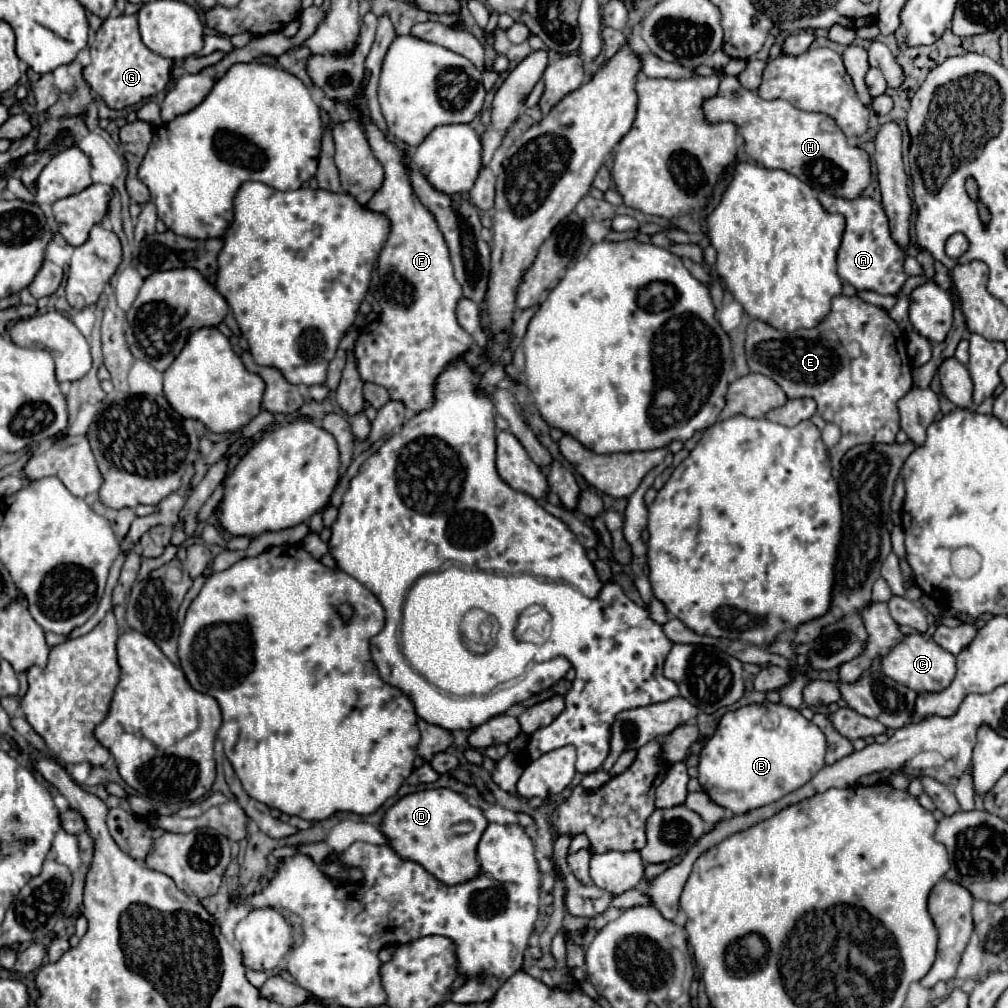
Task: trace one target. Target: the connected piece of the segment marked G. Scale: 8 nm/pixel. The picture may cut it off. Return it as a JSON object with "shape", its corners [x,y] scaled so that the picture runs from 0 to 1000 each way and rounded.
{"shape":[[[117,15],[103,19],[101,27],[95,33],[93,43],[89,45],[91,61],[83,68],[83,78],[89,88],[103,98],[109,108],[121,108],[127,104],[135,104],[141,98],[147,98],[159,92],[169,80],[171,61],[163,57],[155,57],[149,49],[143,49],[137,33],[135,15]]]}

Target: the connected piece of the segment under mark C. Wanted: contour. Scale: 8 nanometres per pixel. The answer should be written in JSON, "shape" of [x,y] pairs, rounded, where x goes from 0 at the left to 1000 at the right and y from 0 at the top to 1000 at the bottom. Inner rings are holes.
{"shape":[[[901,630],[893,640],[889,640],[889,644],[885,644],[885,648],[881,648],[881,652],[875,654],[875,666],[879,672],[901,680],[909,688],[933,688],[948,670],[948,652],[915,630]]]}

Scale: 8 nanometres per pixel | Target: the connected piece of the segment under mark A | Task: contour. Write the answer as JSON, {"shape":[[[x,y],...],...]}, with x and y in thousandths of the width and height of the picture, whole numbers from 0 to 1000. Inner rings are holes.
{"shape":[[[813,191],[813,201],[817,203],[819,209],[835,211],[839,215],[839,229],[837,229],[837,237],[835,237],[835,243],[833,243],[833,249],[831,249],[831,273],[833,273],[833,277],[841,279],[851,289],[869,289],[873,293],[891,291],[891,287],[899,279],[899,271],[895,267],[899,255],[897,255],[897,249],[883,235],[881,217],[879,217],[879,211],[877,211],[875,203],[867,197],[863,197],[863,195],[857,195],[857,193],[853,193],[849,197],[835,197],[835,195],[819,193],[819,191]]]}

